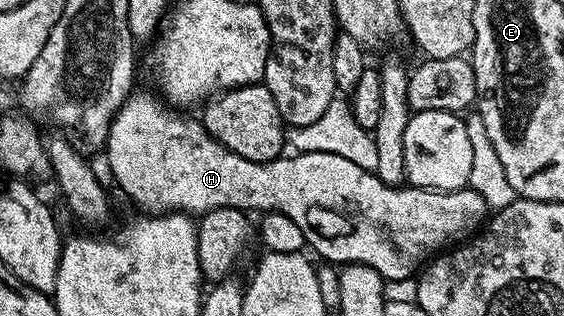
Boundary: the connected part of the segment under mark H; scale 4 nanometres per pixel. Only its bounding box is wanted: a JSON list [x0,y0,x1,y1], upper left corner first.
[106,91,490,281]

